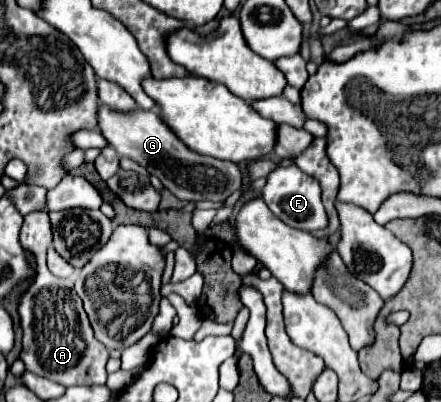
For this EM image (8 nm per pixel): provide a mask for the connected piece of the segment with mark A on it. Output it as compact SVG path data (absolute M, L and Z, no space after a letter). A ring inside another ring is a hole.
M30 213L24 217L20 243L36 255L36 277L26 295L20 299L20 321L24 329L20 359L26 371L38 377L48 377L54 383L70 385L106 385L108 349L94 337L88 315L82 309L82 299L74 291L70 279L54 277L46 267L46 249L52 245L48 213Z

